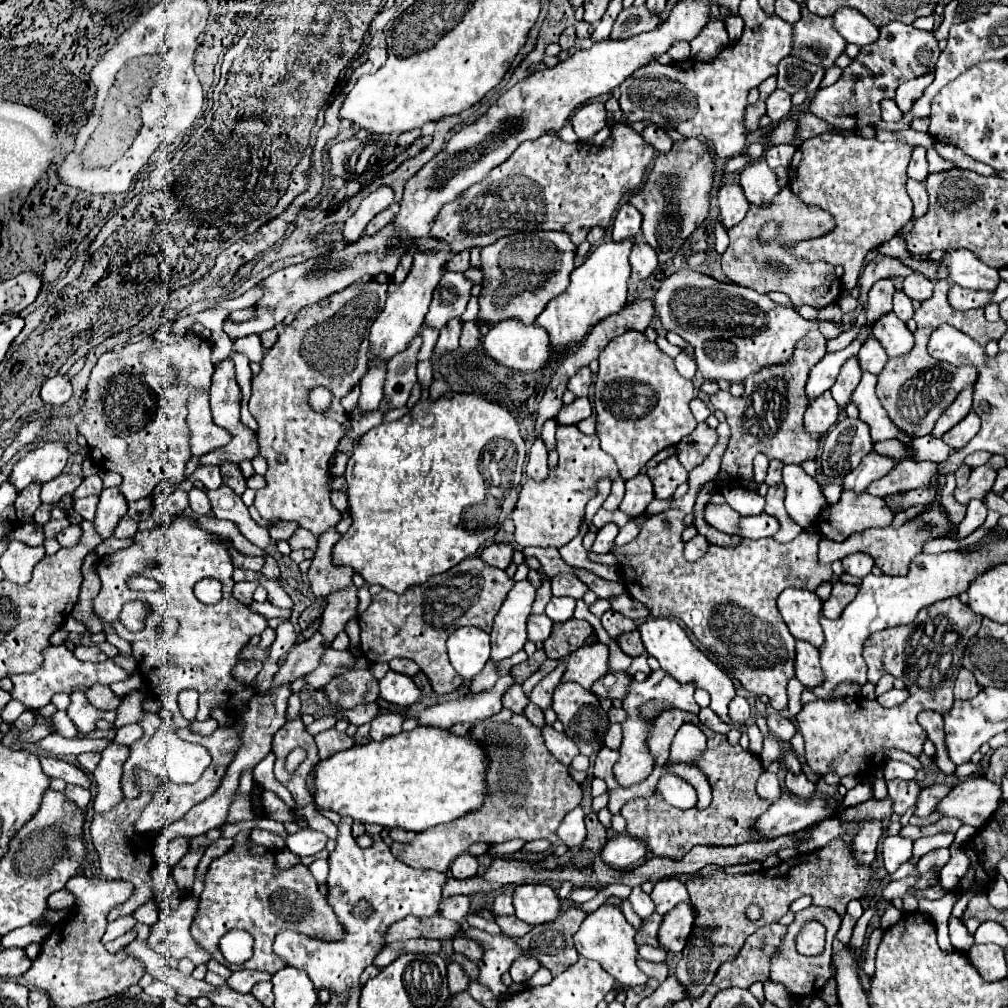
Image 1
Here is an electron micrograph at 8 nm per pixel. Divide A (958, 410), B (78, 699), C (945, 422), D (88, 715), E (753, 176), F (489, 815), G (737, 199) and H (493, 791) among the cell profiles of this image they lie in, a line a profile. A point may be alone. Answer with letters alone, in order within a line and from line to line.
A C
B D
E
F H
G

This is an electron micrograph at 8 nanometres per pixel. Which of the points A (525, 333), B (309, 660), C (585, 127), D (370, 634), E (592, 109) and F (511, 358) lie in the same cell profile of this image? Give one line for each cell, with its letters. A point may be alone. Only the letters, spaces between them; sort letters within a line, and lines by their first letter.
A F
B
C E
D

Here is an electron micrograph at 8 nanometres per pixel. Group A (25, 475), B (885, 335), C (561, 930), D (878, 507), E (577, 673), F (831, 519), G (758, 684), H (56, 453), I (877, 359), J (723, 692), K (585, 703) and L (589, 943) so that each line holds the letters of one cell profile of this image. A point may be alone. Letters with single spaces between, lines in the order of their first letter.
A H
B
C
D F
E
G
I
J
K
L

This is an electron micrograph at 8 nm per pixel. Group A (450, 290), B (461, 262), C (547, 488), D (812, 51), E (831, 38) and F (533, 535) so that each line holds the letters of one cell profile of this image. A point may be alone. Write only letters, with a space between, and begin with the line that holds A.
A
B
C F
D E

